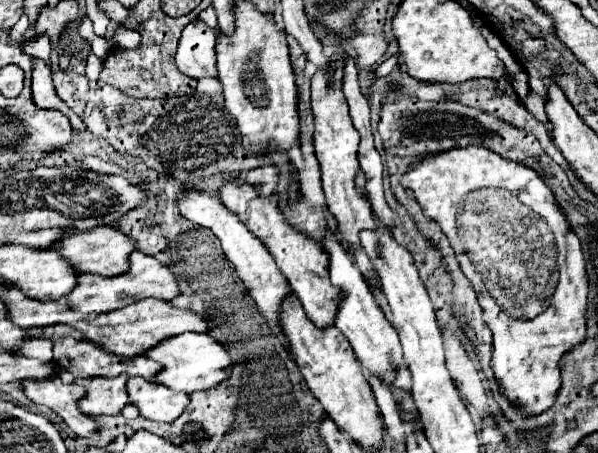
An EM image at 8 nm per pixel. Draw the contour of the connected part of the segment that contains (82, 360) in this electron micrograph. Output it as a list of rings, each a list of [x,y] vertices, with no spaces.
[[[73,338],[57,340],[53,346],[53,358],[67,360],[67,372],[77,378],[95,378],[95,376],[143,376],[153,380],[153,376],[161,370],[159,362],[153,362],[145,356],[137,356],[131,360],[123,360],[103,348],[95,348],[93,342],[77,342]]]

